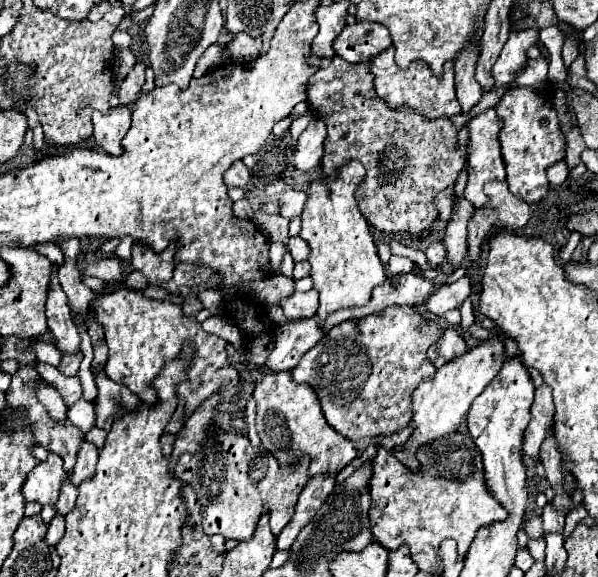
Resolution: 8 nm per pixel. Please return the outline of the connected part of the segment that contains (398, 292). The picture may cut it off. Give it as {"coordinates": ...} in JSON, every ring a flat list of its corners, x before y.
{"coordinates":[[388,274,386,282,374,288,372,298,366,306,334,312,328,320,324,320,326,322,324,330,330,330,332,326,350,318,366,318,368,314,380,312,388,306,422,306,432,296,432,292,434,292,434,282,424,276]]}

